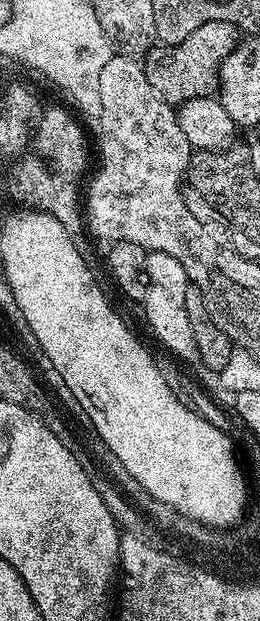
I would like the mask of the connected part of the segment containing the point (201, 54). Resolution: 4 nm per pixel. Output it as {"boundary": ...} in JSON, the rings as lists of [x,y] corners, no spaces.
{"boundary":[[[204,22],[202,26],[195,28],[195,32],[186,33],[182,37],[182,42],[177,42],[174,46],[154,45],[143,58],[145,75],[151,88],[155,88],[158,96],[174,108],[184,106],[187,100],[210,97],[218,89],[218,67],[232,55],[234,50],[238,49],[237,37],[239,37],[239,31],[230,22]]]}

